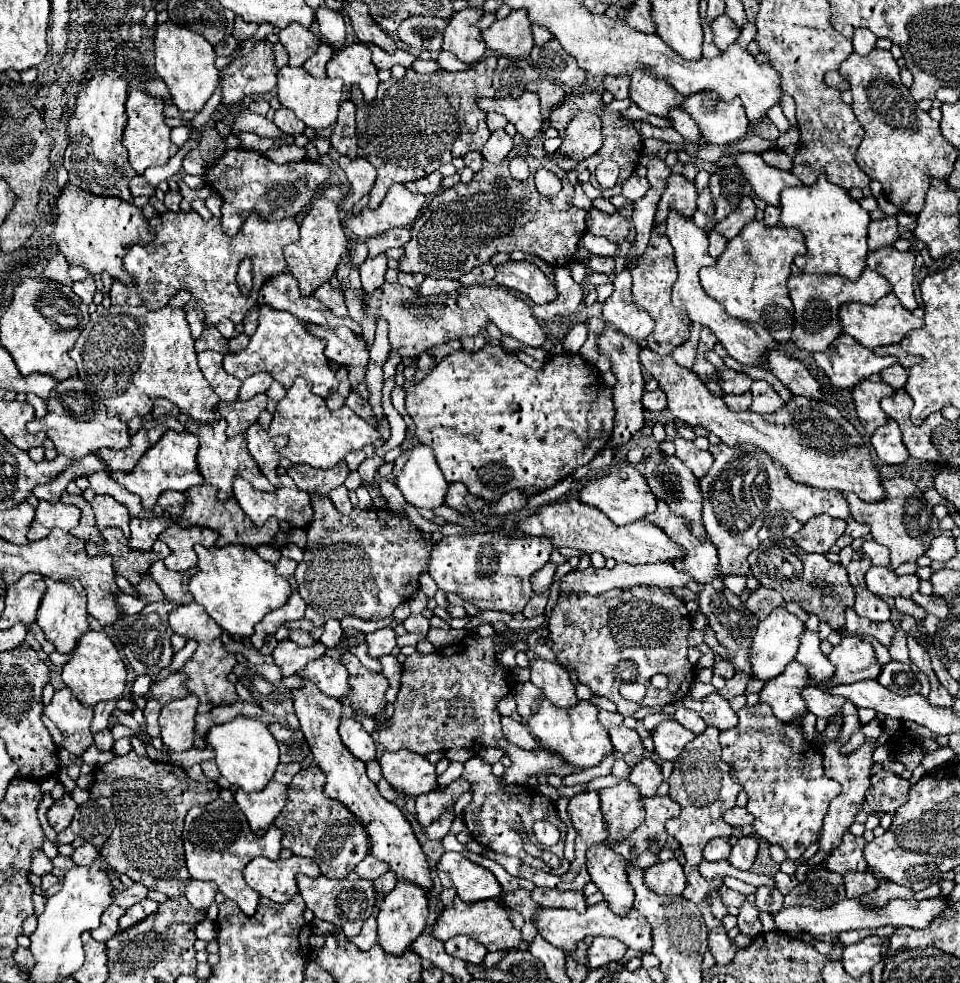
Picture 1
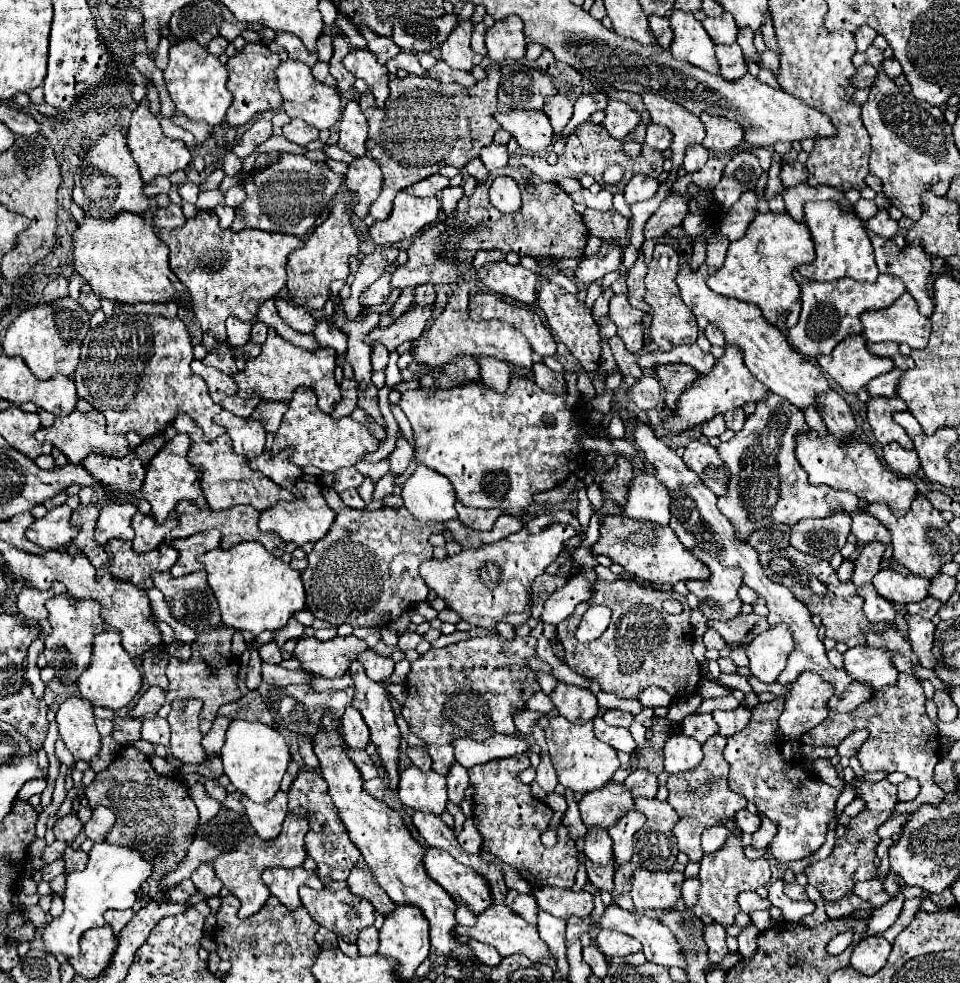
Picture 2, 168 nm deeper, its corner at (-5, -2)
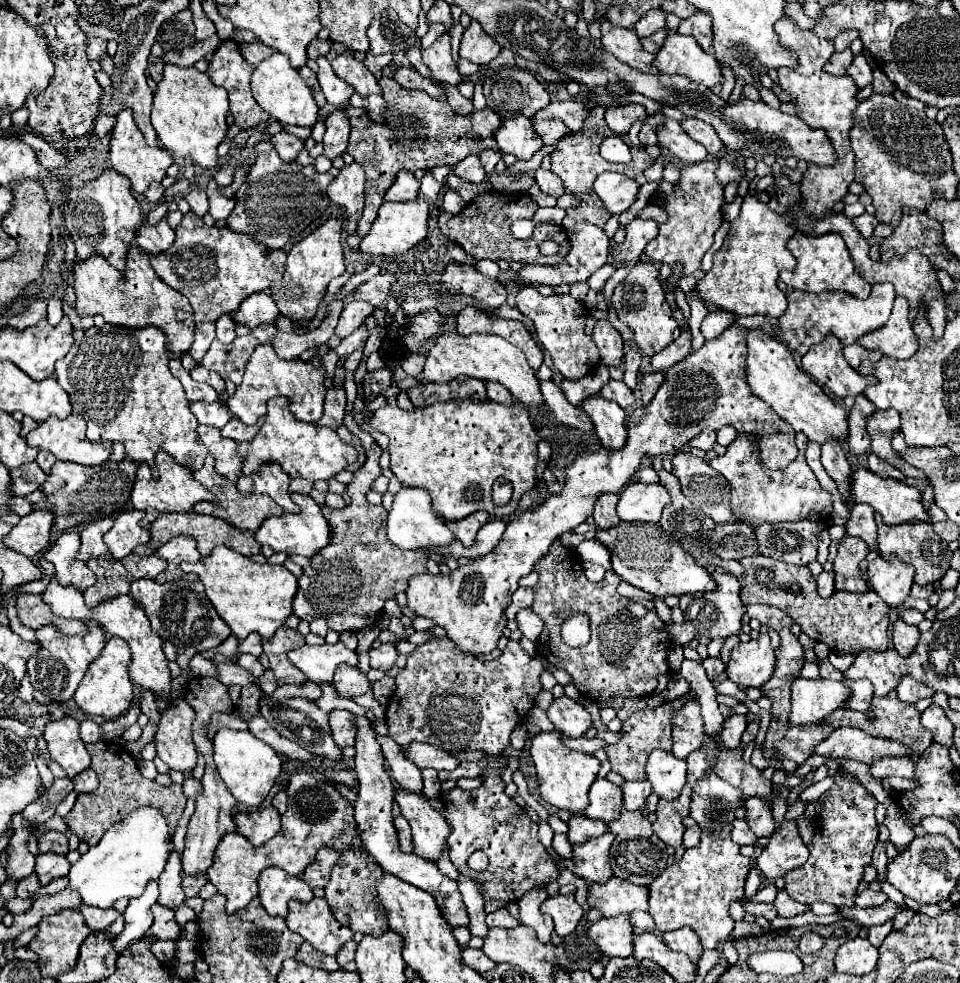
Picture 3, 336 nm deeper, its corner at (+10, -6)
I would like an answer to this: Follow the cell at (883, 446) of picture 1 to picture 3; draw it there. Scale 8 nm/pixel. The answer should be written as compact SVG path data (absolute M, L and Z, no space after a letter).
M870 455L868 457L868 469L872 471L872 473L876 473L876 475L880 475L880 477L884 477L884 479L896 479L896 481L902 481L904 479L904 475L894 467L894 465L890 465L888 461L884 461L884 459L880 459L878 455Z

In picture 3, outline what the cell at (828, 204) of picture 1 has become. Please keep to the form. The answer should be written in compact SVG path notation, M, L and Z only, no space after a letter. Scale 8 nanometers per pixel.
M796 233L786 247L796 259L794 271L782 271L780 281L786 285L800 289L800 291L810 291L810 293L822 293L822 291L844 291L848 295L854 295L858 299L866 299L870 295L870 285L856 273L856 267L850 259L850 253L844 245L844 239L836 233L820 235L820 237L806 237L802 233Z

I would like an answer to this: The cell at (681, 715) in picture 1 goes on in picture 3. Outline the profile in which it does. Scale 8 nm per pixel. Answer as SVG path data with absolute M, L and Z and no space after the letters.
M688 701L674 717L672 739L672 753L678 759L686 759L692 751L696 751L702 745L702 715L700 705L696 701Z

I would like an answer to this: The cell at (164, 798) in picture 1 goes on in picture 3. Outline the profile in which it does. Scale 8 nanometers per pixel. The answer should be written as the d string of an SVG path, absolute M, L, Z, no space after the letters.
M98 741L98 743L88 743L86 749L92 755L92 769L98 775L100 787L94 793L78 795L72 811L64 817L68 829L74 835L78 835L80 841L86 841L88 845L96 845L100 841L100 837L104 835L104 831L108 827L112 827L112 823L120 821L122 817L128 815L128 811L134 811L142 805L152 805L152 807L162 809L162 813L168 819L170 829L172 831L176 829L176 823L178 823L178 819L184 811L184 805L186 805L186 797L184 797L180 785L176 785L176 783L160 785L156 781L144 779L138 771L134 757L120 743Z

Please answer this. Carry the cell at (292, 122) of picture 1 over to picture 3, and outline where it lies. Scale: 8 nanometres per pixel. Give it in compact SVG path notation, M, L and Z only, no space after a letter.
M282 131L282 133L276 133L276 135L272 137L272 145L274 145L274 149L278 151L278 155L280 155L282 161L292 163L292 161L296 161L298 153L304 149L304 139Z

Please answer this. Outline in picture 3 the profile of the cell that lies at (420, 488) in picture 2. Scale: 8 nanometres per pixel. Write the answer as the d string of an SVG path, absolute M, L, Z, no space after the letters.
M404 487L398 495L394 495L394 505L388 513L388 539L400 549L430 549L430 547L446 547L454 541L452 531L440 521L430 505L430 495L424 489Z

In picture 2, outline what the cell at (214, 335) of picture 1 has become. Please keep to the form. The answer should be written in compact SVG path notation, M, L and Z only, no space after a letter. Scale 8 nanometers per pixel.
M219 343L219 345L215 345L215 349L209 351L209 353L203 357L203 363L221 369L221 371L227 373L227 375L235 375L235 373L237 373L235 359L233 359L233 347L231 347L229 343Z

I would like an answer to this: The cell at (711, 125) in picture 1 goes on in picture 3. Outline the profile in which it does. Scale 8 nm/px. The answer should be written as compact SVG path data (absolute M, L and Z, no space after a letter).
M684 119L684 121L682 121L682 129L684 129L692 139L696 139L698 143L702 143L702 145L708 149L710 155L722 153L724 143L720 141L720 137L716 135L716 131L714 131L712 125L708 125L708 123L700 121L700 119Z

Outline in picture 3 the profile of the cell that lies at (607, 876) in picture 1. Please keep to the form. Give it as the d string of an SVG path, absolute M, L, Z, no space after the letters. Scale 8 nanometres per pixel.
M572 815L572 819L568 821L570 833L568 833L568 841L570 843L584 843L592 837L598 837L602 833L606 833L606 823L600 819L588 819L584 815Z

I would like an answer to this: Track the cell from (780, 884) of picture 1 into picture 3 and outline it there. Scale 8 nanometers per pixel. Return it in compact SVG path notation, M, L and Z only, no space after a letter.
M778 891L776 901L774 901L774 907L776 907L776 911L778 911L780 917L796 917L796 915L800 915L800 913L810 911L808 905L802 905L802 903L790 899L786 891Z

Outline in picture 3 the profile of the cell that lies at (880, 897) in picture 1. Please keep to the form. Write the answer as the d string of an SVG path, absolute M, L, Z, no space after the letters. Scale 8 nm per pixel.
M880 825L880 839L878 839L878 845L874 849L874 855L872 855L872 867L876 867L878 871L878 879L874 883L870 883L870 889L872 891L878 891L882 881L886 879L884 873L886 873L886 865L888 865L888 859L886 859L886 843L888 843L888 827L886 825Z

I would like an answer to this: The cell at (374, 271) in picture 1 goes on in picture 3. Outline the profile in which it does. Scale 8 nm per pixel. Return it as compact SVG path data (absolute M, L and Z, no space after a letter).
M348 299L348 303L344 305L342 309L342 315L340 315L340 321L336 325L336 337L338 339L344 339L348 337L352 331L356 331L364 319L374 311L372 305L368 305L366 301L354 301L354 299Z

